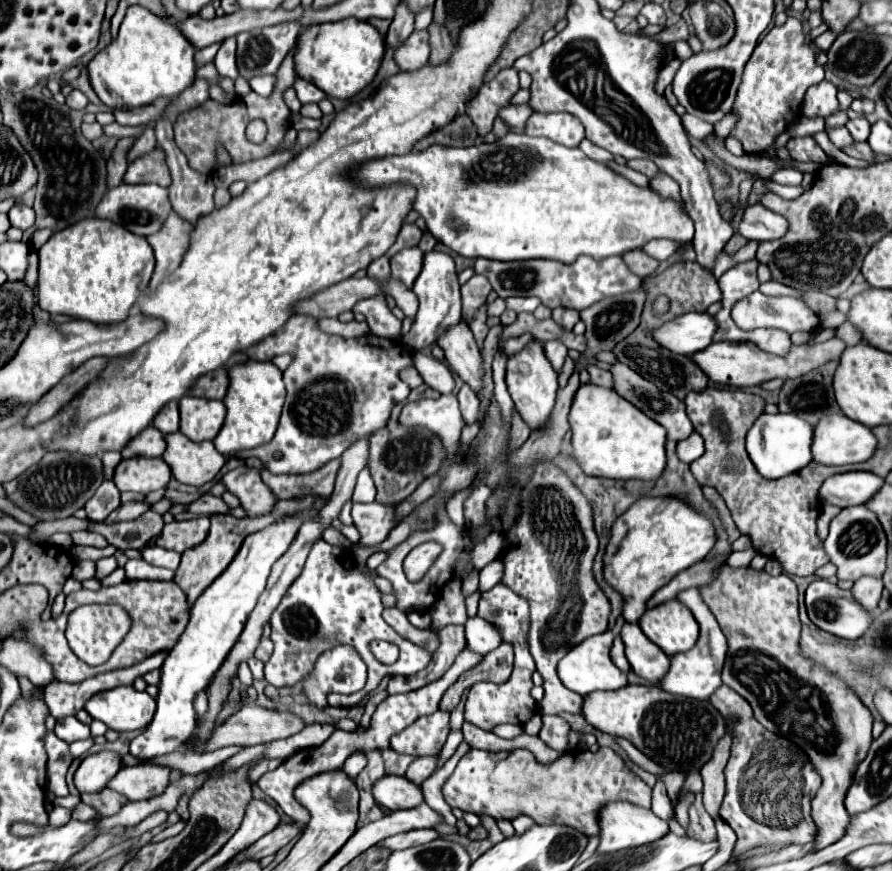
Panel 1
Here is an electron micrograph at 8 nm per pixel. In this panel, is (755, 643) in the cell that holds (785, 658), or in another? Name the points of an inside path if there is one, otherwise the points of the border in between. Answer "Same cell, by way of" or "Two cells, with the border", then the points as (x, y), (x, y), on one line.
Same cell, by way of (783, 657)

